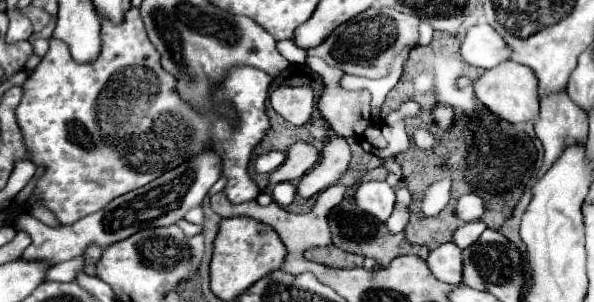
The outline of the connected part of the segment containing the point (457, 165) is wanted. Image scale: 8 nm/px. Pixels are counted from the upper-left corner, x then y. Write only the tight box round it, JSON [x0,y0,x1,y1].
[382,31,536,249]

